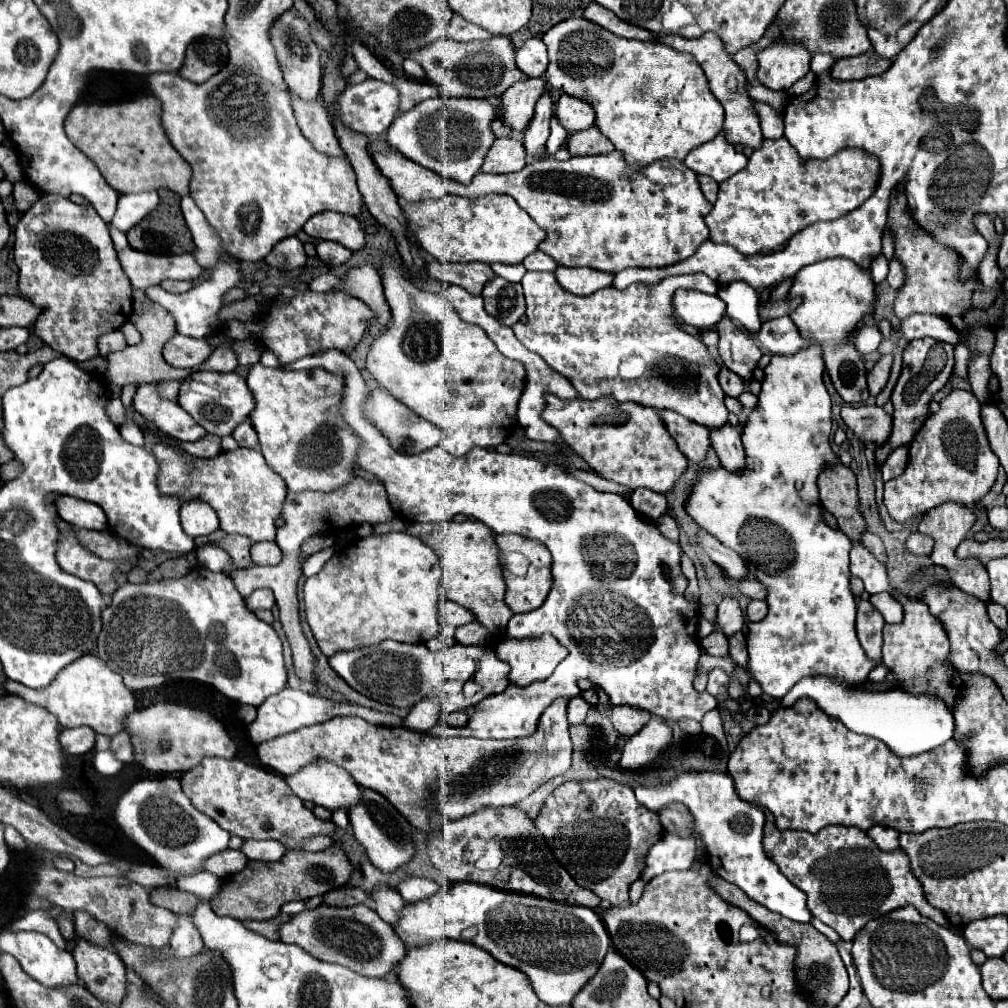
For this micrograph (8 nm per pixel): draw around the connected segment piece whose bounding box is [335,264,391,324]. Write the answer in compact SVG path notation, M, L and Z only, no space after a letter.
M363 264L363 266L351 268L345 274L345 278L341 278L339 288L335 288L335 290L343 290L343 292L353 294L355 298L363 300L369 308L373 308L373 312L377 314L377 320L381 324L389 322L391 312L389 312L389 306L383 296L381 276L373 264Z

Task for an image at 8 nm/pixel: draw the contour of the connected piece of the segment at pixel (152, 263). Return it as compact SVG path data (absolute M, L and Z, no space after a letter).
M127 246L121 252L117 252L117 258L123 272L129 276L133 288L139 288L139 290L161 284L167 278L197 280L203 272L191 254L157 256L157 254L145 254Z

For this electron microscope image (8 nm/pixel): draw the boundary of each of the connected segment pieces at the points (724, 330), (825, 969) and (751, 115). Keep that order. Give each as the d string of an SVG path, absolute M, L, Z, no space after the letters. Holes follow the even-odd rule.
M727 316L717 324L717 332L719 332L719 354L723 358L723 364L735 374L739 374L745 382L751 382L753 370L757 368L757 362L763 356L755 340L739 332Z
M711 876L709 884L713 886L715 892L719 892L719 896L723 896L723 900L743 908L761 928L773 932L773 936L777 938L777 942L781 944L789 944L797 950L797 956L795 956L795 980L797 980L797 986L801 988L801 992L805 996L809 996L813 1002L817 1004L827 1004L827 1006L837 1006L843 996L847 994L849 990L849 976L847 976L847 970L845 970L845 964L837 952L837 946L821 932L817 932L811 924L797 924L793 920L785 920L783 916L777 916L775 912L769 912L765 906L757 904L755 900L751 900L749 896L745 896L745 892L741 892L735 884L729 884L725 880L721 880L719 876Z
M777 20L769 24L769 28L765 30L765 34L755 44L751 44L751 48L747 50L739 50L733 58L731 54L725 52L723 42L719 40L717 34L705 34L699 38L683 38L683 36L657 36L657 40L661 44L669 44L675 50L681 52L691 52L695 62L703 68L709 88L713 92L713 96L721 102L721 106L725 108L725 124L723 124L723 132L725 138L731 140L731 144L743 144L749 148L759 148L763 142L763 134L761 134L761 126L759 126L759 116L753 108L753 100L747 94L747 78L749 82L753 82L757 78L757 58L756 54L759 50L763 50L777 40L777 34L781 34L781 26L777 26ZM739 66L745 70L741 70ZM747 74L747 76L745 76Z

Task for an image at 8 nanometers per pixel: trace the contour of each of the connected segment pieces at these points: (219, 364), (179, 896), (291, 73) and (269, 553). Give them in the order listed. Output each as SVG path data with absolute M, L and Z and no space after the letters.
M225 338L219 348L213 350L209 360L201 366L201 370L215 370L215 372L233 372L237 368L237 354L231 348L233 340Z
M153 888L151 890L151 902L163 908L171 908L173 912L189 912L195 910L201 898L197 898L191 892L183 892L179 888Z
M295 10L285 12L271 26L271 40L289 90L303 100L315 100L321 92L321 52L323 50L317 48L317 44L311 40L307 20L303 20Z
M259 542L259 544L251 546L251 560L255 564L275 566L281 562L281 558L283 558L281 548L275 542Z

